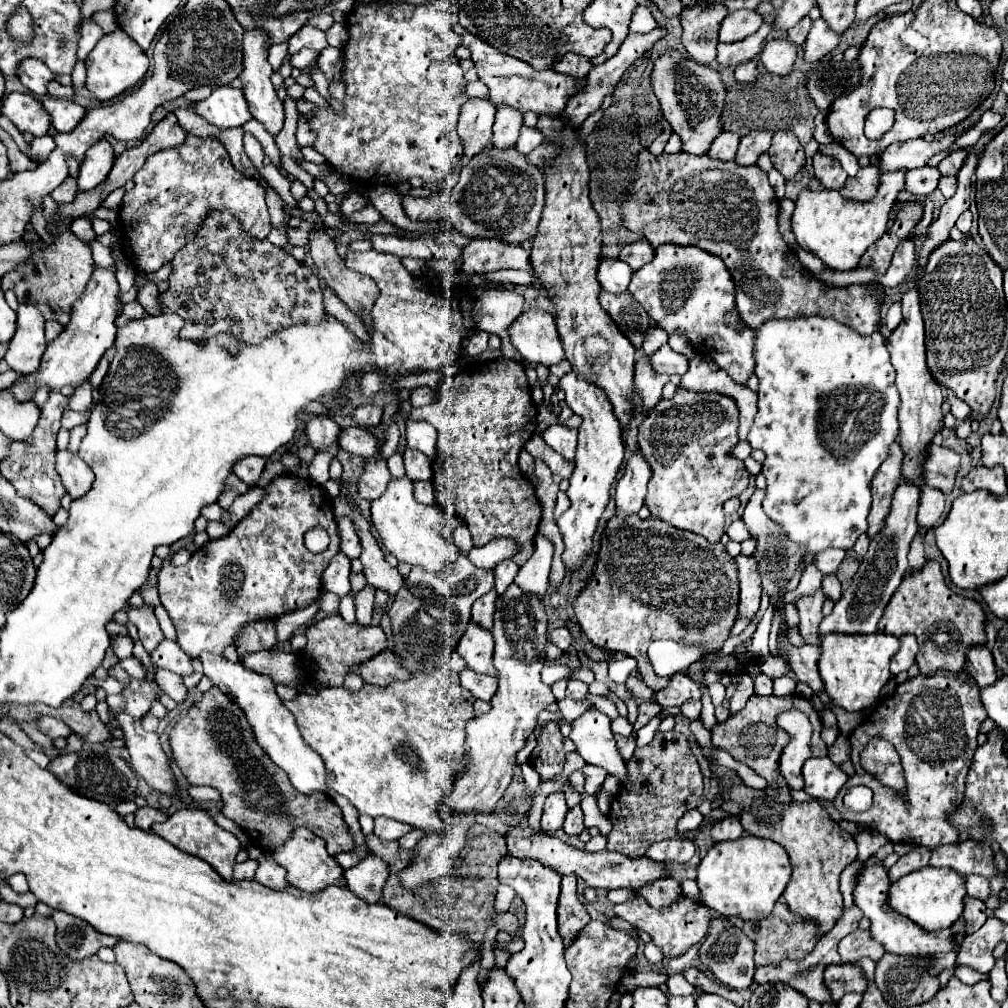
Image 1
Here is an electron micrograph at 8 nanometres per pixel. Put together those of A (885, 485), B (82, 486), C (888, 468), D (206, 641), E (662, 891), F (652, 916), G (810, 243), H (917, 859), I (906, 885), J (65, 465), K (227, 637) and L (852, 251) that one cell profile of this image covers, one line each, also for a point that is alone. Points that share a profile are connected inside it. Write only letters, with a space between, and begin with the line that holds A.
A C
B J
D K
E
F
G L
H
I

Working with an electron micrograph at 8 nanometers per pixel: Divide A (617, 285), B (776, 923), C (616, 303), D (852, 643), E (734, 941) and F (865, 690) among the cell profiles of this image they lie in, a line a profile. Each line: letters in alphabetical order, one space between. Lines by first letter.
A
B
C
D F
E

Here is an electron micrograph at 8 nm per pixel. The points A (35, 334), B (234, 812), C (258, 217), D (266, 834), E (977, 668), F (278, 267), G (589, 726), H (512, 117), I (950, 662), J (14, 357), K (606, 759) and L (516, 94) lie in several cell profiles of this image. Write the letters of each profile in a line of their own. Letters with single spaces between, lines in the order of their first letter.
A J
B D
C
E
F
G K
H
I
L

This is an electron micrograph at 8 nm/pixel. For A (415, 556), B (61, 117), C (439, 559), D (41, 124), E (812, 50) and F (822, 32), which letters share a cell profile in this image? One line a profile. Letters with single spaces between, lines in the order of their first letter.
A C
B
D
E F

